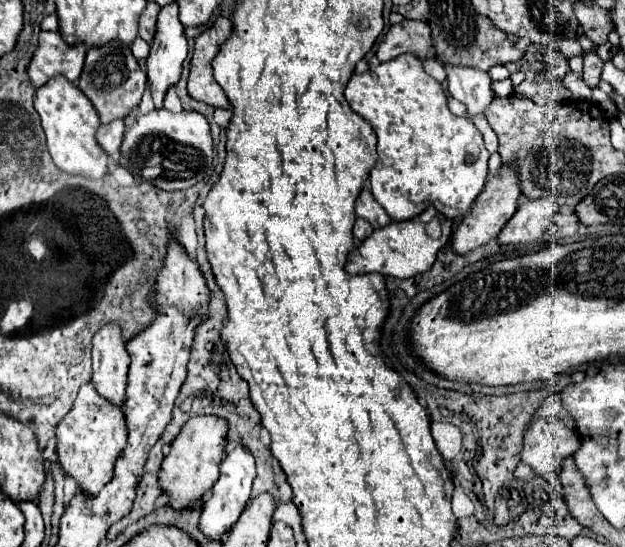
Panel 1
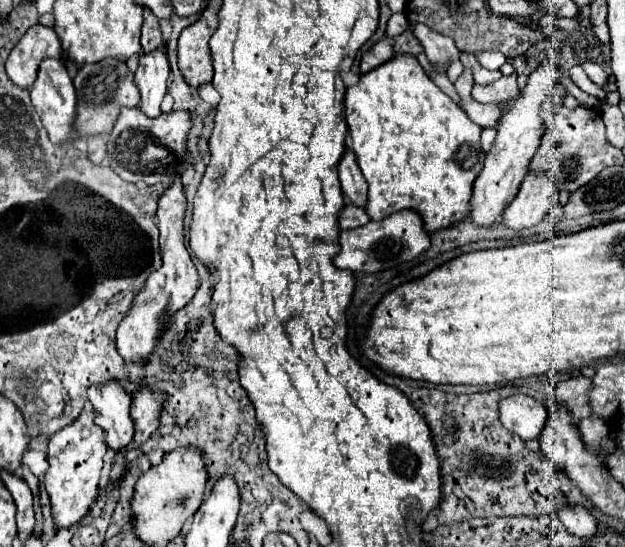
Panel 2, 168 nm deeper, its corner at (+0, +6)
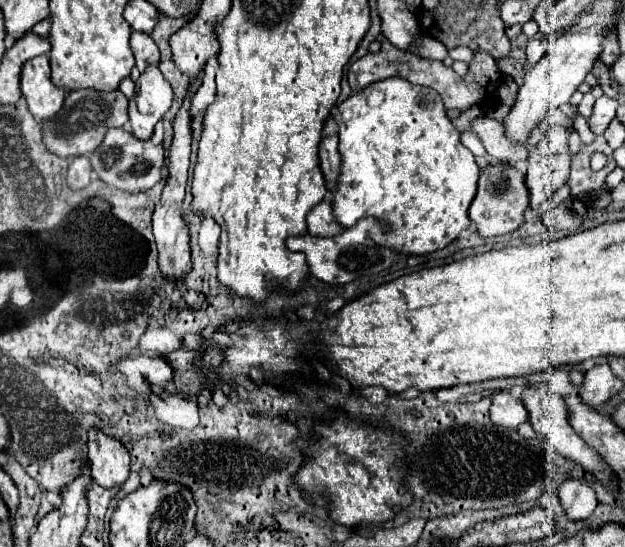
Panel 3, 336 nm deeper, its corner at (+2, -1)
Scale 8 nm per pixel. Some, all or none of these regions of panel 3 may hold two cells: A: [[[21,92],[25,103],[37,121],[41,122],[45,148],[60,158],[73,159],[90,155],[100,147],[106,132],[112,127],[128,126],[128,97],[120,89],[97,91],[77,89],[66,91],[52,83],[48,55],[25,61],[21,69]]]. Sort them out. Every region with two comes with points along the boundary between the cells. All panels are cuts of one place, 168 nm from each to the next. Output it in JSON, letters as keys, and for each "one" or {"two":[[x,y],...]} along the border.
{"A":{"two":[[67,91],[63,103],[55,115],[41,123]]}}

